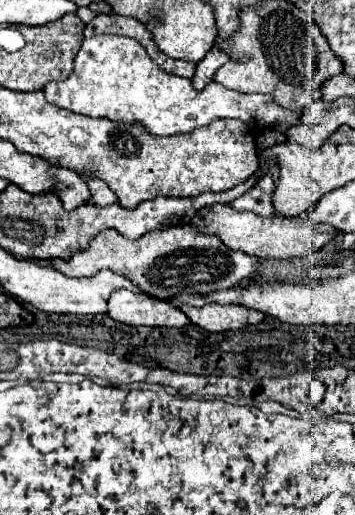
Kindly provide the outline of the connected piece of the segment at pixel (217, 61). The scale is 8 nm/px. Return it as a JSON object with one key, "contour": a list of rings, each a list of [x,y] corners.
{"contour":[[[212,47],[196,67],[196,75],[192,77],[193,87],[198,91],[204,89],[206,83],[212,81],[212,73],[216,73],[216,69],[220,65],[224,65],[224,61],[228,61],[228,55],[220,53],[220,49]]]}

